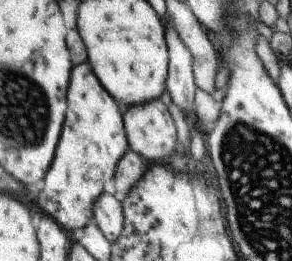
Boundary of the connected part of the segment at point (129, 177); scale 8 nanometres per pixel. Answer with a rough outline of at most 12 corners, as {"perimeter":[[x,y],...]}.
{"perimeter":[[130,149],[117,166],[116,195],[124,198],[145,176],[146,160]]}

